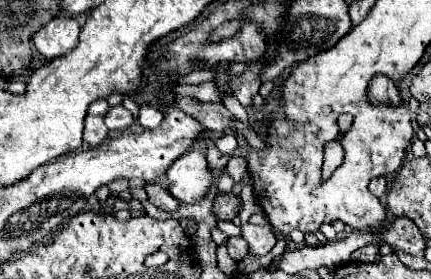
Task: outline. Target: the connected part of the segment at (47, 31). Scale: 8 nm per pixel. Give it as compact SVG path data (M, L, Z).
M57 16L49 20L39 32L33 34L33 42L37 50L49 60L63 56L75 48L79 38L79 24L75 18L69 16Z

